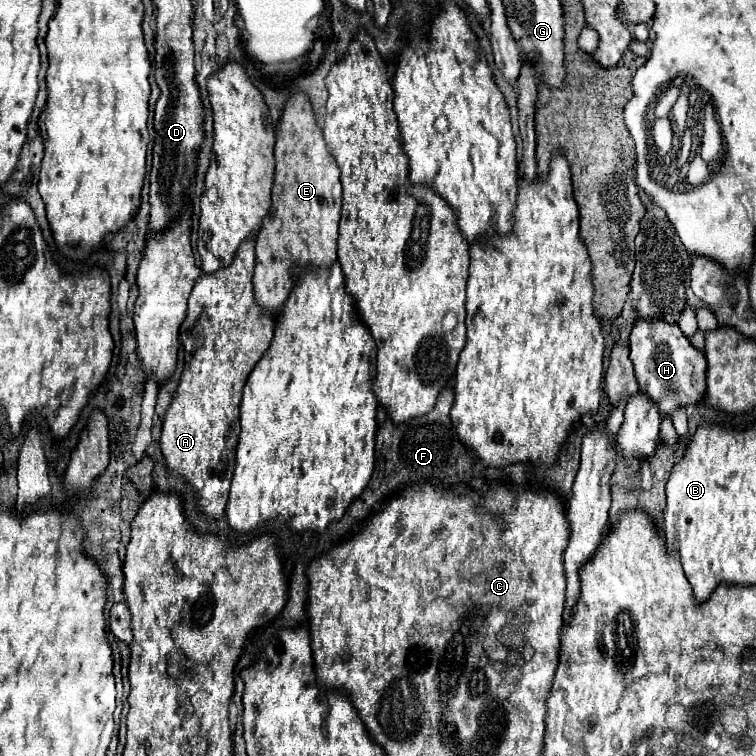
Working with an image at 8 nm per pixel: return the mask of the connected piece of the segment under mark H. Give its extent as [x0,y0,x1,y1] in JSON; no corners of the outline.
[630,318,706,414]

